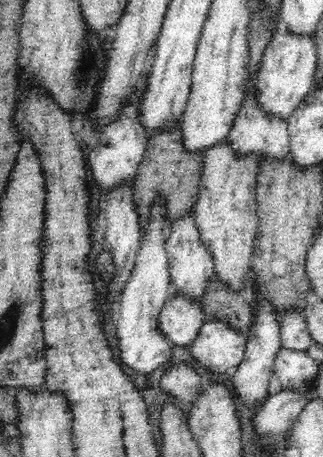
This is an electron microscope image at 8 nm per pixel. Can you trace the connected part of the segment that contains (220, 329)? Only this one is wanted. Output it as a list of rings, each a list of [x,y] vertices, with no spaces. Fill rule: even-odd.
[[[215,317],[202,324],[199,335],[191,344],[191,357],[199,367],[215,375],[233,373],[245,353],[247,338],[235,327]]]

